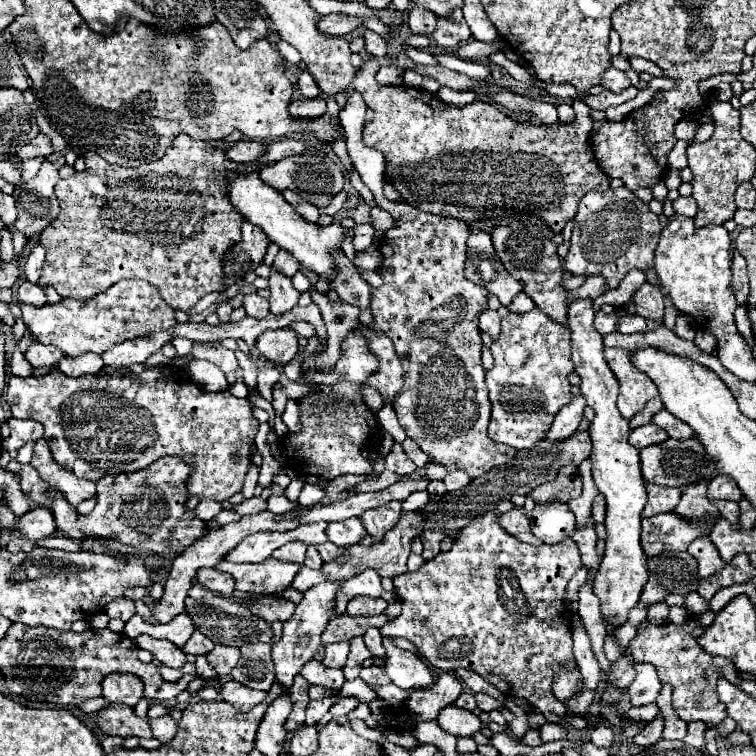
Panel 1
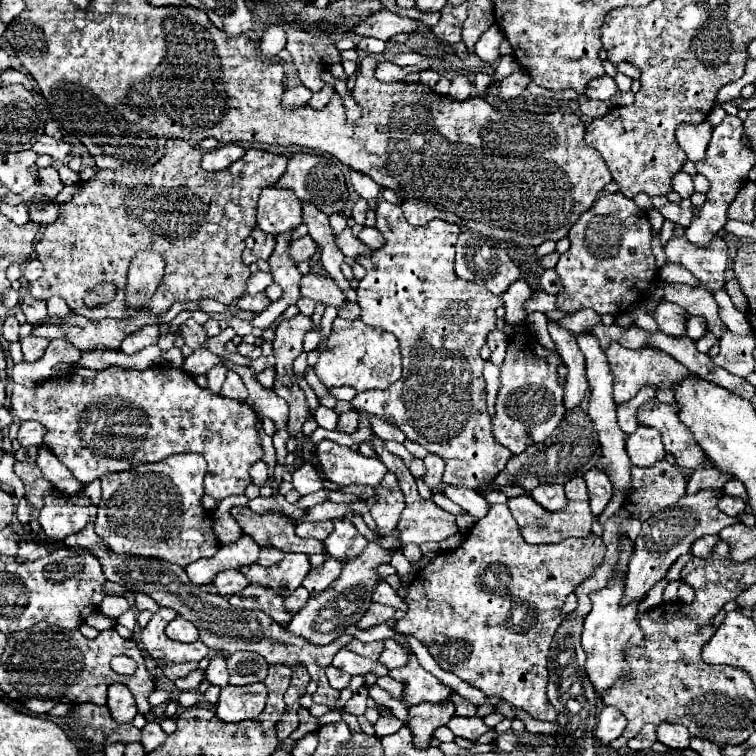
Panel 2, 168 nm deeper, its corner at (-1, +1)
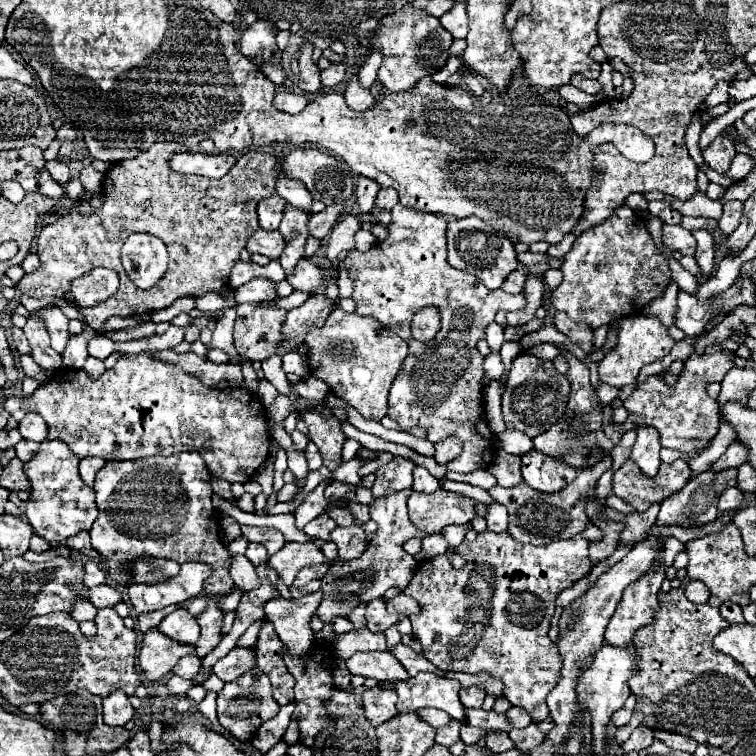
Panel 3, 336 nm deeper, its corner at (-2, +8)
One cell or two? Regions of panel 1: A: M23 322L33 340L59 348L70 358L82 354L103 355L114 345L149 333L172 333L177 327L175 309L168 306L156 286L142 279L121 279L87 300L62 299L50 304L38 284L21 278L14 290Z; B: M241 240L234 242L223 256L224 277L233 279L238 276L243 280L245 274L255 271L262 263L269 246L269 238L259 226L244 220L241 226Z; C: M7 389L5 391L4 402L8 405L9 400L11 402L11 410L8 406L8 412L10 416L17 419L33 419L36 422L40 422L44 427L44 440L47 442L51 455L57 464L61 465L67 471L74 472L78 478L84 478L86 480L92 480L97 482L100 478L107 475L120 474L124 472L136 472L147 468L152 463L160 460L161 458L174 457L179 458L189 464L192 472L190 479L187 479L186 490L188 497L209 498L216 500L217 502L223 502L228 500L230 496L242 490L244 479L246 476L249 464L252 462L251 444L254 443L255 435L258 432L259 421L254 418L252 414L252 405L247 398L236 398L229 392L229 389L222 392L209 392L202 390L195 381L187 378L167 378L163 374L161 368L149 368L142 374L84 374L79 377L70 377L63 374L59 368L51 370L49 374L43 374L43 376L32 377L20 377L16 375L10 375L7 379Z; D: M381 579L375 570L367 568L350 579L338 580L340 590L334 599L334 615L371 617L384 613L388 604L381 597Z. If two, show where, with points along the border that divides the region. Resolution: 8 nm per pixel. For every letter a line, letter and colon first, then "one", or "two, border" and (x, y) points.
A: two, border (15, 301), (19, 300), (35, 305), (47, 303)
B: one
C: one
D: two, border (380, 597), (371, 595), (355, 596), (346, 604), (346, 613)

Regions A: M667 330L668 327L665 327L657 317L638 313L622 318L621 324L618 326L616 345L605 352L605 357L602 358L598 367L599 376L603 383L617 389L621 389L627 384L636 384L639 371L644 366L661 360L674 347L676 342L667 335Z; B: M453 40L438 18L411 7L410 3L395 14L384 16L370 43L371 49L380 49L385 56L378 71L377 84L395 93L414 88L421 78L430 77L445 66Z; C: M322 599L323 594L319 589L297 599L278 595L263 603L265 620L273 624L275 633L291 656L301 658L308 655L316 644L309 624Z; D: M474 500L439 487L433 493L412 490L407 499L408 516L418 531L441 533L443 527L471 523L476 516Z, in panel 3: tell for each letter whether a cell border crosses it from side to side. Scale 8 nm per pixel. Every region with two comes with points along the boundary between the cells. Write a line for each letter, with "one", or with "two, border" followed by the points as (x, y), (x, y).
A: one
B: one
C: one
D: one

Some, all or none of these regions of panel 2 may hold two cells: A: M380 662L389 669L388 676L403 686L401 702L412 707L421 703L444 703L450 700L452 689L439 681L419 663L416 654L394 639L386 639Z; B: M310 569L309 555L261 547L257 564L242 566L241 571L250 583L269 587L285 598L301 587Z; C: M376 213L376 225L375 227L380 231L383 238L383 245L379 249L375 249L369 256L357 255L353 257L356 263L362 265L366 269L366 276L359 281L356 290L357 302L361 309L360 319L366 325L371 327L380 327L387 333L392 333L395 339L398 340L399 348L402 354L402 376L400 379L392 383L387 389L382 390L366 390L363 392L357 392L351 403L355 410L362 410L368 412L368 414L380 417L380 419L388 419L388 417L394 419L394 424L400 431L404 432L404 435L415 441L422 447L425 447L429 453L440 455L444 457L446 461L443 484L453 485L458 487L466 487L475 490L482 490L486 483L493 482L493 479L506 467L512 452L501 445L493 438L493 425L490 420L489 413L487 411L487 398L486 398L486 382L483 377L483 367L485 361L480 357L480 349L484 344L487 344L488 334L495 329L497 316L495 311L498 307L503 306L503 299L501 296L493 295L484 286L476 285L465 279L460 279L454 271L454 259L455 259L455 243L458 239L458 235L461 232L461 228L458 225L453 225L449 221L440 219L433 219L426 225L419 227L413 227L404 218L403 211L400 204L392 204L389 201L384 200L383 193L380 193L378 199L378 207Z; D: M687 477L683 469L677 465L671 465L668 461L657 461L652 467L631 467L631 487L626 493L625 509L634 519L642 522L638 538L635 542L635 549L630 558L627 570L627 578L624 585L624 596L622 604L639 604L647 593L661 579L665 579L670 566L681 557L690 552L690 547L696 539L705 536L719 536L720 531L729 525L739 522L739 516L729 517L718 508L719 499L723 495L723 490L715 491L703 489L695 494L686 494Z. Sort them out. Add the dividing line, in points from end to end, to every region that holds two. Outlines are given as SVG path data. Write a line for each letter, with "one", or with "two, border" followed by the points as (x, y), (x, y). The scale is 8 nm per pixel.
A: two, border (409, 651), (406, 664), (389, 670)
B: two, border (285, 553), (278, 562), (270, 566), (257, 564)
C: one
D: two, border (685, 494), (666, 509), (658, 510), (650, 518), (642, 522)

